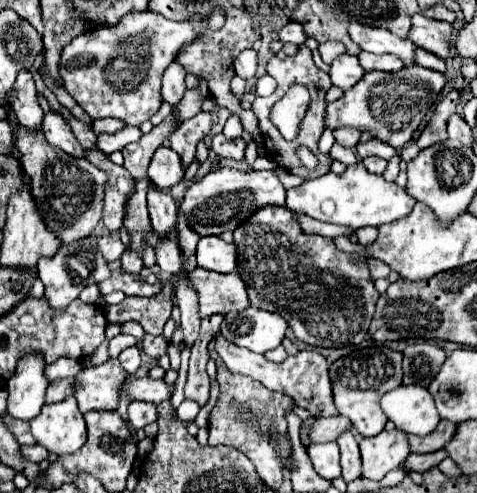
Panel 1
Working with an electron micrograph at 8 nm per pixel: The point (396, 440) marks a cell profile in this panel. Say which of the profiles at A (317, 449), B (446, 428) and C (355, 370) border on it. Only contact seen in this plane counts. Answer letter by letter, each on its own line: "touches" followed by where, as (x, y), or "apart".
A: apart
B: touches (408, 443)
C: touches (372, 436)

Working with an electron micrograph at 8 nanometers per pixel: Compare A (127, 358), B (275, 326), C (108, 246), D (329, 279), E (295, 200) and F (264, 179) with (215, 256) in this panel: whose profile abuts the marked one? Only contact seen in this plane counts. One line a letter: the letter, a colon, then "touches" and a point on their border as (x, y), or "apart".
A: apart
B: apart
C: apart
D: touches (236, 255)
E: apart
F: touches (210, 234)

